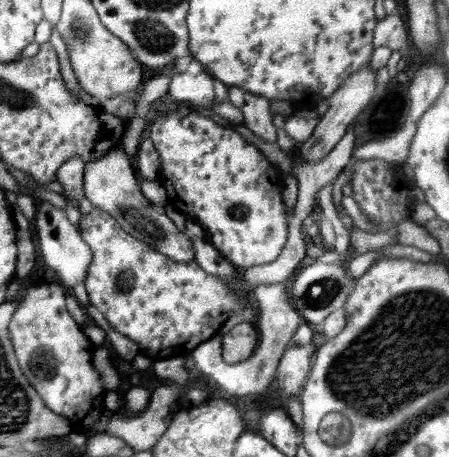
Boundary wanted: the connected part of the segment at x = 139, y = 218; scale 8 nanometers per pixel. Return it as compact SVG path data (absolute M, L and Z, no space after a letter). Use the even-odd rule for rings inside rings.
M119 141L108 150L106 155L88 162L85 167L83 194L92 206L108 212L121 225L121 228L147 243L153 250L168 256L175 262L194 261L194 250L191 239L183 231L179 231L173 221L165 215L153 210L153 205L143 196L140 189L141 178L133 168Z

